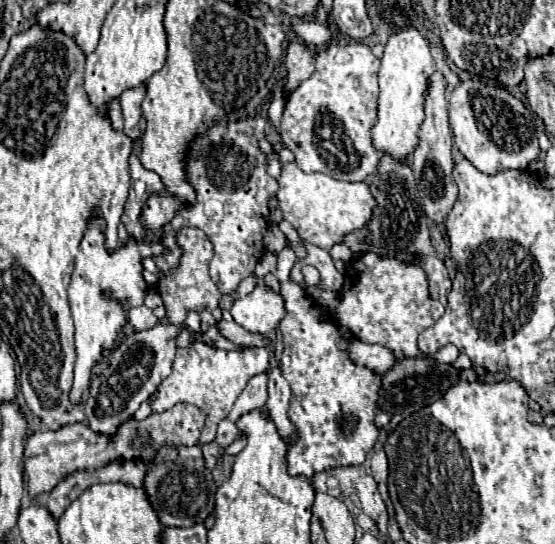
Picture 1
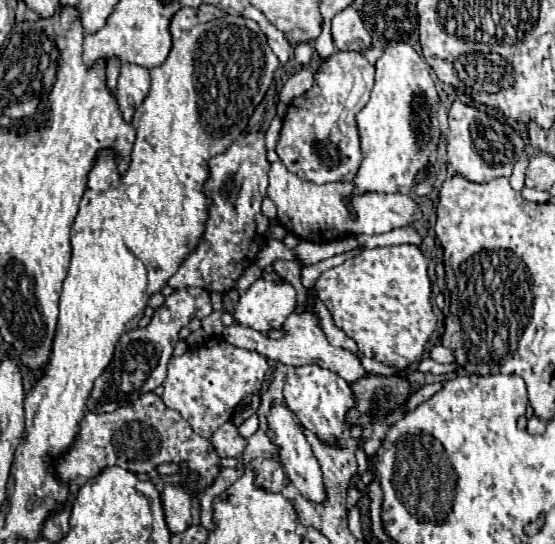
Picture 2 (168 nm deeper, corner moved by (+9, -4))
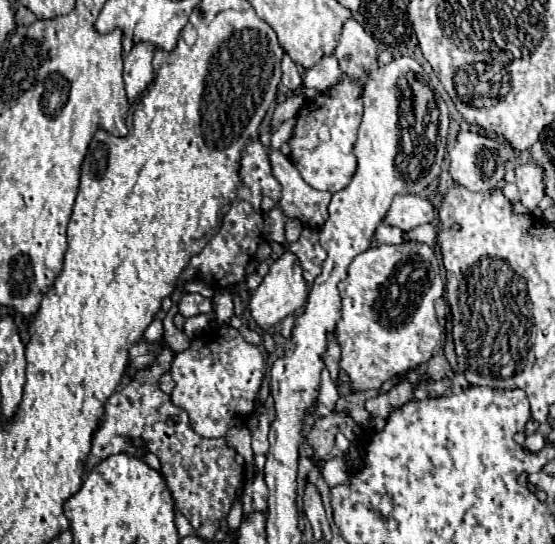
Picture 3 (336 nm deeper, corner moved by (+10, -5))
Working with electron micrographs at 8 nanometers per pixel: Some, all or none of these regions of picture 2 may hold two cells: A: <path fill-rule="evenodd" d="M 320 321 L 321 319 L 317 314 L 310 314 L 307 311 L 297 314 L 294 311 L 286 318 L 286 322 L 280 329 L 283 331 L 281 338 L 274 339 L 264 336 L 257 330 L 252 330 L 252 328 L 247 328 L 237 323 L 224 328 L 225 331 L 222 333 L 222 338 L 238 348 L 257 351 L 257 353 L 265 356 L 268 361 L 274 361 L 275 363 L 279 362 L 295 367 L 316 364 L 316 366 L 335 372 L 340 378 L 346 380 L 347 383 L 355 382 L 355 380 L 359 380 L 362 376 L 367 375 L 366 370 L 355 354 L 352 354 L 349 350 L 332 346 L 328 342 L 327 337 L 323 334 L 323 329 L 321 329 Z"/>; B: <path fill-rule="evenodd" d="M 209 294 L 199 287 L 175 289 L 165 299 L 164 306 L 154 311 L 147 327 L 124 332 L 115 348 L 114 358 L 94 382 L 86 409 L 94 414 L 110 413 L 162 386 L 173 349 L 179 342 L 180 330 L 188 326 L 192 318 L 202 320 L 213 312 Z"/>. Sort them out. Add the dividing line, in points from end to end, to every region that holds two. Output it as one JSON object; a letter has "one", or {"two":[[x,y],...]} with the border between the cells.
{"A":"one","B":"one"}

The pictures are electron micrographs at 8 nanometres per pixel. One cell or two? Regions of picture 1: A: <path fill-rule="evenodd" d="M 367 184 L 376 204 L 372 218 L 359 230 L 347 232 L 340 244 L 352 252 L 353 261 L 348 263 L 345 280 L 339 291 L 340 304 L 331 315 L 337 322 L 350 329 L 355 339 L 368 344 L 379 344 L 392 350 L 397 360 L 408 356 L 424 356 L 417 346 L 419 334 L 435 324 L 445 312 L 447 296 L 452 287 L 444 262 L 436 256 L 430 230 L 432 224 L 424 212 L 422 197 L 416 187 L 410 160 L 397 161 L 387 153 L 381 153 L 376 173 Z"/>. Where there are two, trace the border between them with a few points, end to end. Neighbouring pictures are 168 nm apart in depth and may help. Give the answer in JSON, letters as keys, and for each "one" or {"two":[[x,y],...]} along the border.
{"A":{"two":[[353,260],[372,252],[402,262],[413,262],[424,272],[428,296],[444,305]]}}

